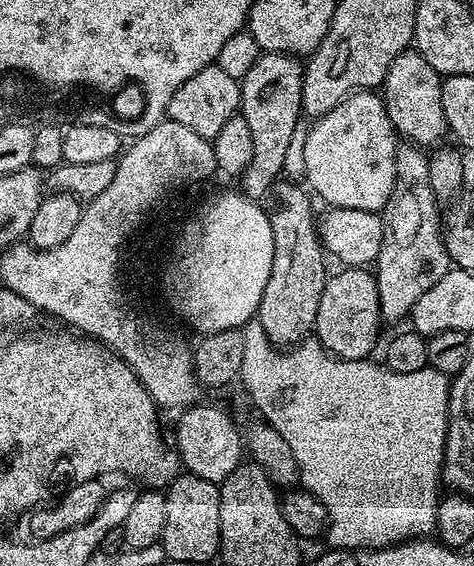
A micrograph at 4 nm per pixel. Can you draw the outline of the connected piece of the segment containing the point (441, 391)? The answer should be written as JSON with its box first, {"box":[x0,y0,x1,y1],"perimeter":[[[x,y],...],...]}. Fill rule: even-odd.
{"box":[241,319,449,549],"perimeter":[[[252,319],[242,326],[244,337],[244,363],[241,382],[247,388],[249,396],[255,400],[257,408],[263,412],[262,420],[279,432],[281,439],[289,443],[293,459],[299,468],[298,480],[302,488],[312,493],[325,507],[328,526],[325,530],[328,546],[331,549],[388,549],[390,545],[401,545],[412,539],[427,539],[436,532],[438,507],[441,500],[441,470],[443,468],[443,448],[447,446],[447,395],[449,392],[448,374],[433,368],[421,371],[398,373],[387,368],[386,364],[375,362],[375,359],[361,361],[344,361],[334,357],[323,348],[318,339],[304,339],[290,351],[280,351],[272,345],[271,340],[258,320]]]}

